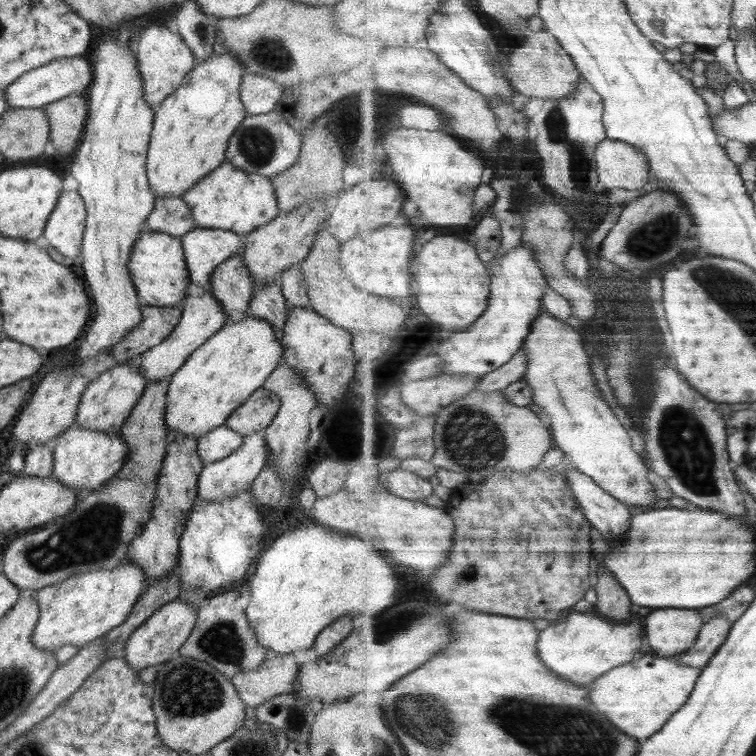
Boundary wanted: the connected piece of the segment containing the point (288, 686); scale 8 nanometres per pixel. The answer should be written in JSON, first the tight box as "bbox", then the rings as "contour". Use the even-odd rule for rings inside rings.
{"bbox":[230,654,299,710],"contour":[[[286,654],[264,659],[264,662],[254,671],[240,671],[230,681],[237,689],[240,700],[245,702],[249,710],[253,710],[273,696],[293,692],[298,673],[299,665],[294,661],[294,654]]]}

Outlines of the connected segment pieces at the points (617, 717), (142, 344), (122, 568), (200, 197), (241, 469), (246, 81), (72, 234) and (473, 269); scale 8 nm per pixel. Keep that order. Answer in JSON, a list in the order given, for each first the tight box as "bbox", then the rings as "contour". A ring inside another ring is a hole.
[{"bbox":[592,654,702,742],"contour":[[[650,654],[642,660],[633,660],[632,664],[623,664],[602,676],[596,682],[596,690],[592,692],[592,702],[614,724],[618,724],[622,732],[643,742],[658,734],[684,708],[702,675],[702,668],[688,666],[677,658],[660,658]]]},{"bbox":[110,304,181,364],"contour":[[[142,304],[141,321],[111,348],[110,355],[119,364],[129,363],[166,339],[180,322],[181,314],[178,308]]]},{"bbox":[31,559,147,652],"contour":[[[125,559],[116,568],[81,572],[33,592],[40,605],[40,618],[31,634],[34,647],[52,652],[64,645],[84,648],[103,637],[129,618],[134,604],[147,587],[146,580],[141,565]]]},{"bbox":[183,161,279,236],"contour":[[[224,161],[213,172],[202,177],[183,193],[198,227],[229,230],[241,236],[268,224],[279,215],[277,196],[272,181],[255,173],[246,173]]]},{"bbox":[197,428,269,500],"contour":[[[265,428],[256,434],[243,437],[243,443],[232,454],[216,462],[203,463],[203,469],[198,477],[197,496],[201,500],[228,500],[237,492],[249,492],[253,480],[268,464],[269,451],[264,438]]]},{"bbox":[240,72,284,115],"contour":[[[250,72],[244,74],[240,85],[240,100],[247,115],[273,112],[284,88],[267,76]]]},{"bbox":[43,190,86,258],"contour":[[[63,190],[52,216],[47,220],[43,238],[65,258],[78,256],[83,244],[86,215],[85,204],[78,191]]]},{"bbox":[418,234,493,328],"contour":[[[448,234],[438,236],[428,242],[418,256],[422,264],[422,272],[418,276],[420,284],[420,306],[422,310],[436,322],[448,328],[470,328],[476,320],[480,320],[491,303],[493,278],[486,264],[480,260],[478,250],[470,246],[466,240]]]}]

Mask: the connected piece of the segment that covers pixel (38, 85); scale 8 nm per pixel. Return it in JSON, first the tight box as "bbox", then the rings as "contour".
{"bbox":[5,56,92,109],"contour":[[[75,56],[74,58],[56,59],[19,76],[5,88],[5,97],[10,109],[40,109],[48,104],[55,103],[57,100],[86,90],[92,79],[92,68],[82,57]]]}

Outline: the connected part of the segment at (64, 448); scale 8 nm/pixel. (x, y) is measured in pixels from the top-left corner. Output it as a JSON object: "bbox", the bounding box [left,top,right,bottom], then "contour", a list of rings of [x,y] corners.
{"bbox":[24,424,128,495],"contour":[[[74,424],[46,444],[28,445],[24,474],[38,478],[53,475],[64,486],[75,488],[85,495],[98,490],[123,467],[128,451],[120,432],[88,430]]]}

